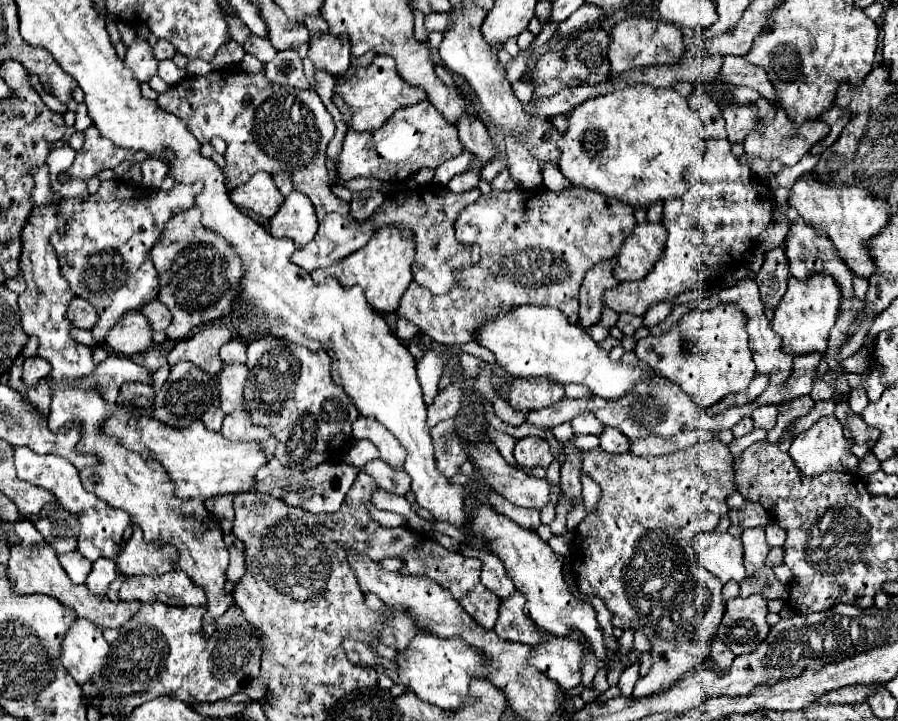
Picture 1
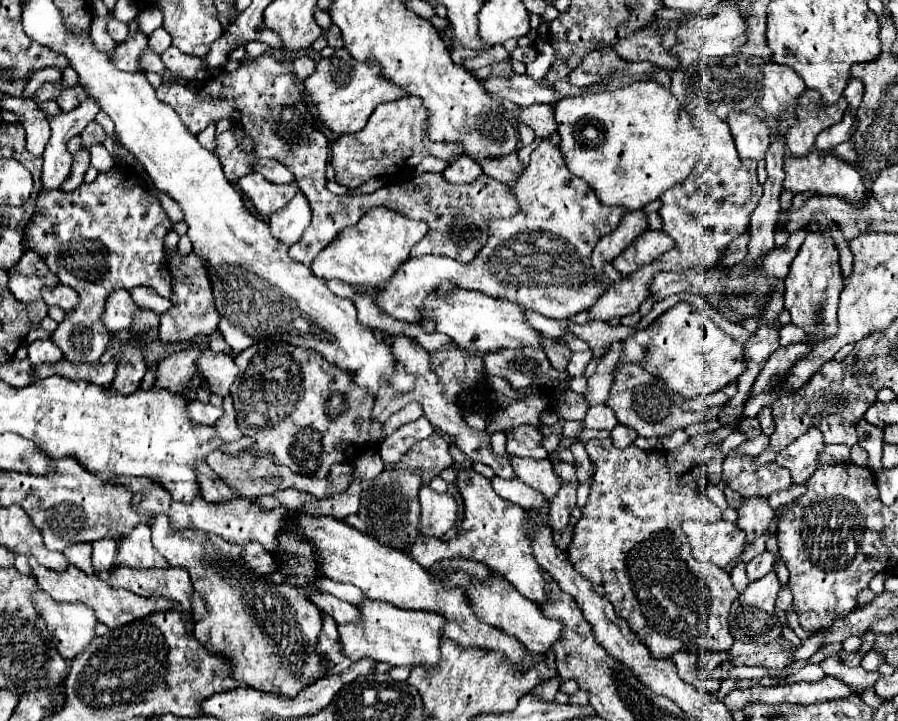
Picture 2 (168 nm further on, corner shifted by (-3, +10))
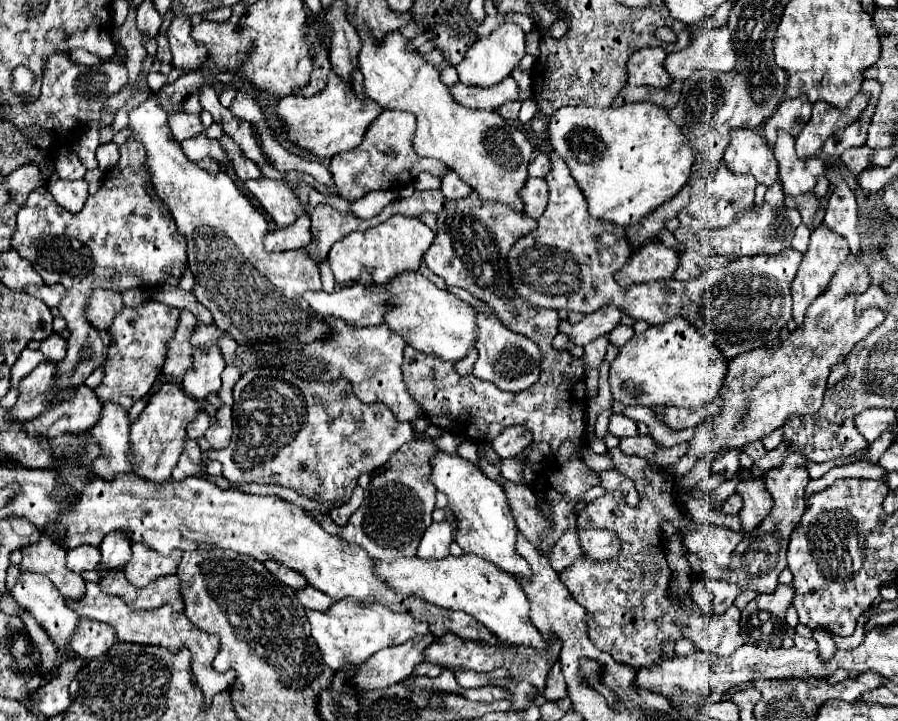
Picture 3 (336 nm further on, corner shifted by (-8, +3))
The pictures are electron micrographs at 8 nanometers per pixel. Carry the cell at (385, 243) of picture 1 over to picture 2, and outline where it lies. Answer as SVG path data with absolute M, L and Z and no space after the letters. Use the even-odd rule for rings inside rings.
M370 210L352 230L346 230L312 262L312 272L324 280L340 280L362 290L382 290L396 270L410 258L410 250L428 232L424 222L410 220L394 210Z

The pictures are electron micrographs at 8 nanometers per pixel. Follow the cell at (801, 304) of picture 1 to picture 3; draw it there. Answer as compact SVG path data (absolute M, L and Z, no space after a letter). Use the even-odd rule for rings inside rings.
M819 225L817 229L813 229L811 241L809 241L809 249L807 249L805 255L803 255L801 267L799 267L797 277L793 279L793 285L791 285L793 321L795 321L797 325L801 325L807 307L809 307L821 293L825 293L825 289L827 289L831 277L835 275L837 267L847 259L847 255L849 255L849 245L847 245L847 239L845 239L845 237L833 233L833 231L827 229L825 225Z

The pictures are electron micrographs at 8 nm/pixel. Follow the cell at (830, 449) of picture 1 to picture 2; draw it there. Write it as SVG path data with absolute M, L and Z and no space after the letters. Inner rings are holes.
M810 428L806 434L796 438L786 450L776 458L780 466L786 466L796 484L806 482L818 468L818 454L824 450L824 440L820 430Z

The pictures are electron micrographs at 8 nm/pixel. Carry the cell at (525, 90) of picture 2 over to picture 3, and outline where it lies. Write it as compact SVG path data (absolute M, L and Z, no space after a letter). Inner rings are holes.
M513 77L503 79L501 83L493 85L493 87L467 87L467 85L453 85L451 87L451 97L469 109L497 109L507 101L513 101L519 97L519 87L513 81Z

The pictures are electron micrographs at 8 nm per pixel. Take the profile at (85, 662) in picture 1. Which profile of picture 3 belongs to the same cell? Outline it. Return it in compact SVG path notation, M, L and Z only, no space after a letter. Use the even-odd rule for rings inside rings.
M21 571L15 587L11 589L11 595L13 599L23 607L27 609L37 621L39 625L49 633L51 641L59 647L59 649L65 649L67 643L69 643L69 637L73 635L73 631L77 629L77 621L79 621L79 615L73 613L73 609L67 607L65 599L61 597L61 593L57 593L55 585L41 573L33 573L33 571Z

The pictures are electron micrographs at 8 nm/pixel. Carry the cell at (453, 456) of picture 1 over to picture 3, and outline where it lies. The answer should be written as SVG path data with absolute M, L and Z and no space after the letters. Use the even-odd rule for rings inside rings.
M409 441L393 453L389 461L371 475L361 507L351 515L349 523L341 527L337 537L363 547L369 557L375 559L393 561L399 557L413 557L425 529L431 525L431 513L435 507L437 489L433 489L433 483L429 481L429 457L433 451L437 451L433 443Z

